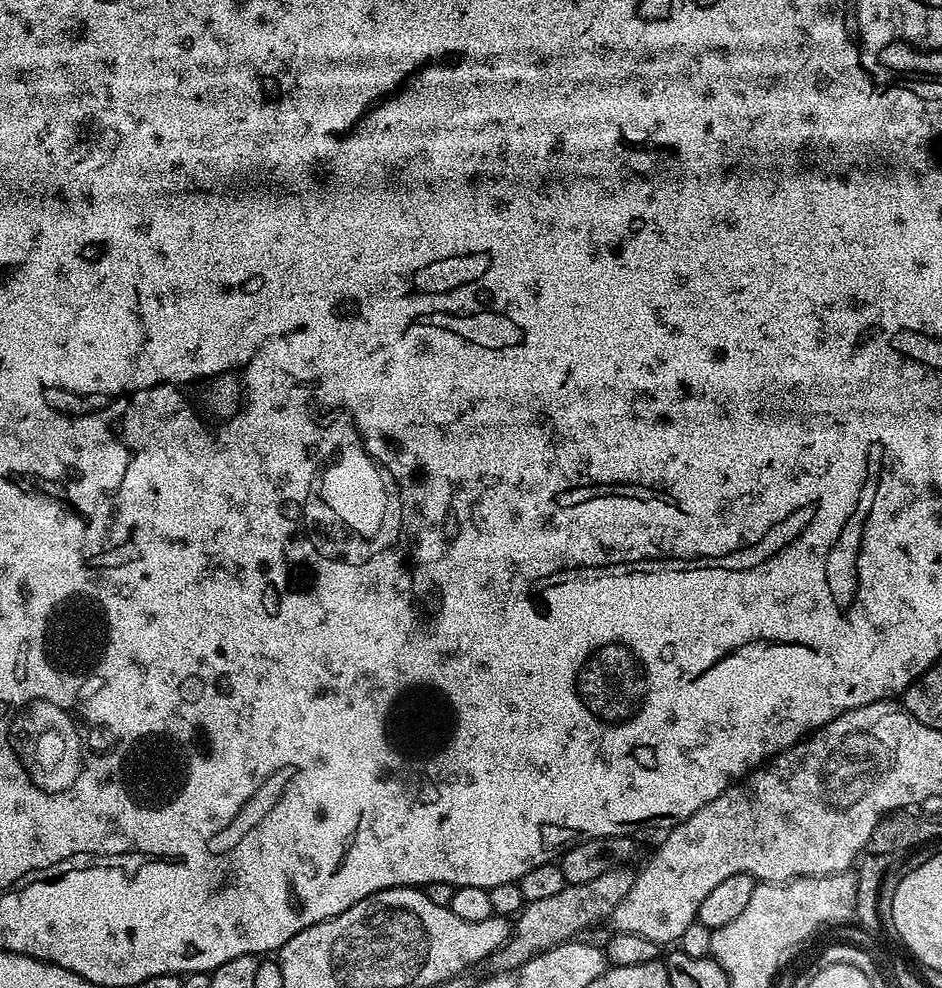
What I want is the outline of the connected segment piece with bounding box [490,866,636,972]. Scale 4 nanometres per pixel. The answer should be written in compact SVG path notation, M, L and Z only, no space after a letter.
M614 866L606 870L606 874L598 874L598 878L591 882L565 884L562 894L553 894L551 898L542 898L539 902L525 903L511 925L504 947L490 957L493 969L496 972L514 970L522 966L522 962L530 962L530 958L534 958L539 952L579 937L584 934L580 932L594 927L599 920L607 921L618 902L622 902L622 898L630 894L630 886L634 886L636 872L630 869L628 866Z

